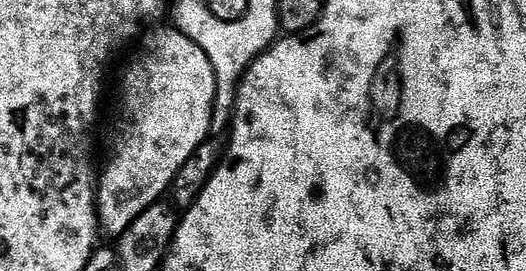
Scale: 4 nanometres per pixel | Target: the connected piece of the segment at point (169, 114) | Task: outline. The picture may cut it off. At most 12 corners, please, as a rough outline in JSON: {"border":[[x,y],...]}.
{"border":[[156,28],[120,96],[98,220],[122,234],[209,139],[216,75]]}

